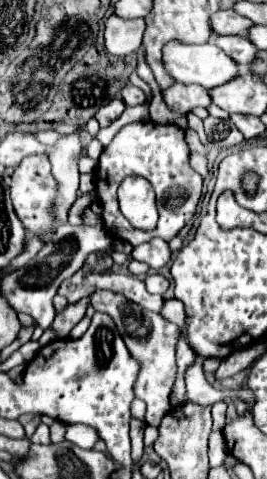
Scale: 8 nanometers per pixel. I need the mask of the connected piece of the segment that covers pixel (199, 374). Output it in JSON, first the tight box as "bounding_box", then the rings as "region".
{"bounding_box":[184,354,224,404],"region":[[[196,354],[196,360],[192,366],[186,368],[184,380],[186,380],[186,398],[196,402],[196,404],[214,404],[218,400],[224,400],[224,394],[220,390],[216,390],[212,384],[206,382],[204,378],[204,370],[202,370],[202,362],[206,358]]]}

